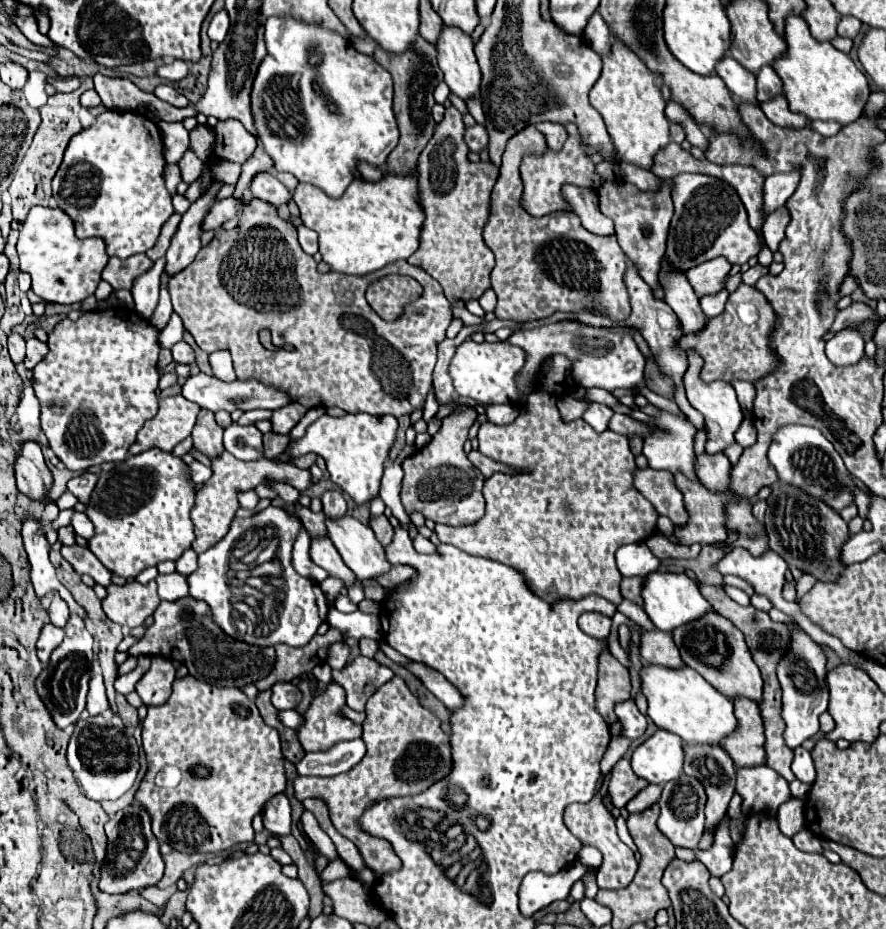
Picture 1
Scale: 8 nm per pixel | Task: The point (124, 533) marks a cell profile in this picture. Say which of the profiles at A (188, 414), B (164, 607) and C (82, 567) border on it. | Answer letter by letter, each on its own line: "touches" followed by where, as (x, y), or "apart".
A: touches (153, 448)
B: apart
C: touches (100, 561)

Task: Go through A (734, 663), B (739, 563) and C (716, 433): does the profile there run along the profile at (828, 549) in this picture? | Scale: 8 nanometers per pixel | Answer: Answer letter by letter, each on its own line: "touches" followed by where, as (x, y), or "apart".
A: apart
B: touches (780, 556)
C: apart

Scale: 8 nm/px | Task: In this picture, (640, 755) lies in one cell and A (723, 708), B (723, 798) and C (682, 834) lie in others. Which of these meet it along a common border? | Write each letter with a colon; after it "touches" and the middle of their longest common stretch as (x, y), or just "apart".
A: touches (673, 733)
B: touches (683, 758)
C: touches (671, 780)

